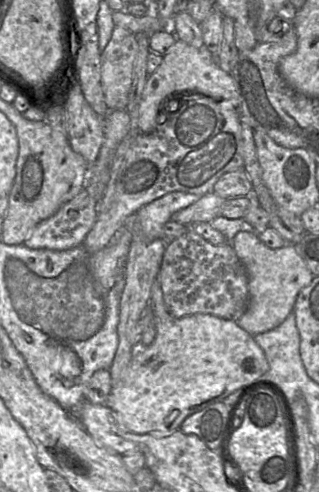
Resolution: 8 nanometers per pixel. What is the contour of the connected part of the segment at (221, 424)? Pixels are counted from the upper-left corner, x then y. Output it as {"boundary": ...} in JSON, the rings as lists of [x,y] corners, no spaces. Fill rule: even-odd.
{"boundary":[[[217,402],[188,416],[180,426],[185,434],[198,436],[211,450],[222,445],[231,415],[223,402]]]}

